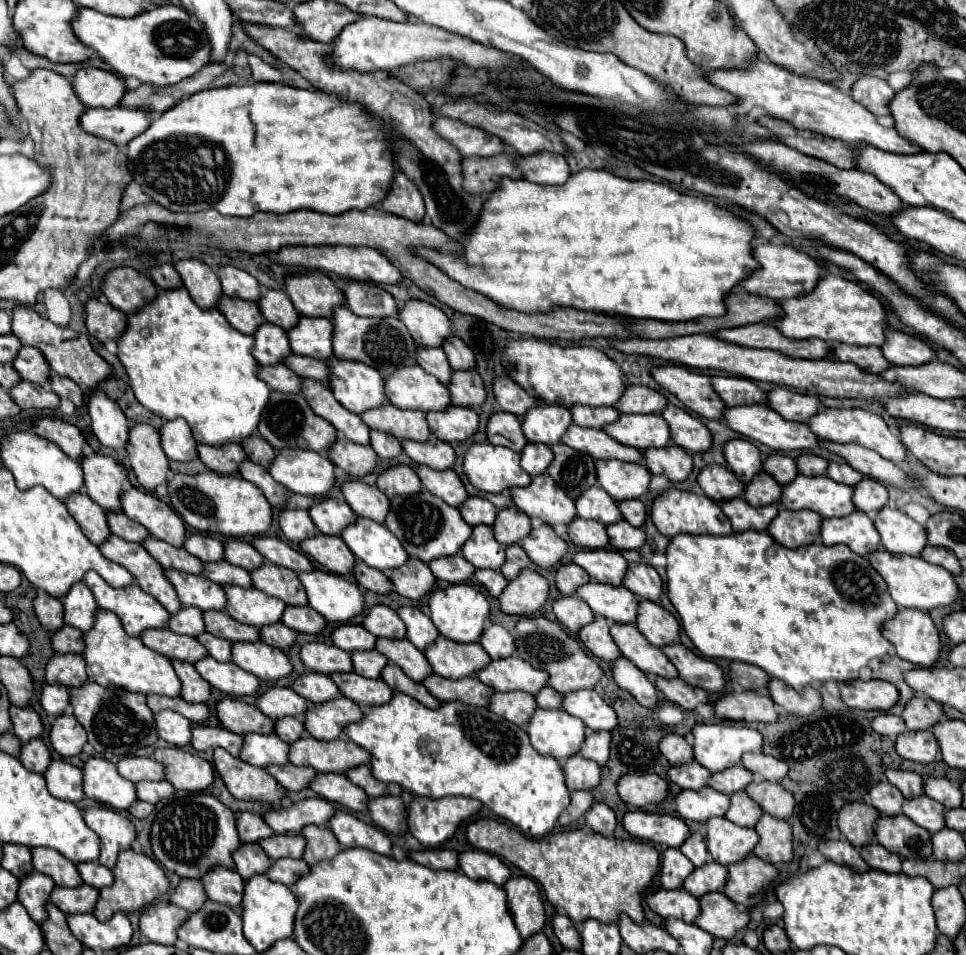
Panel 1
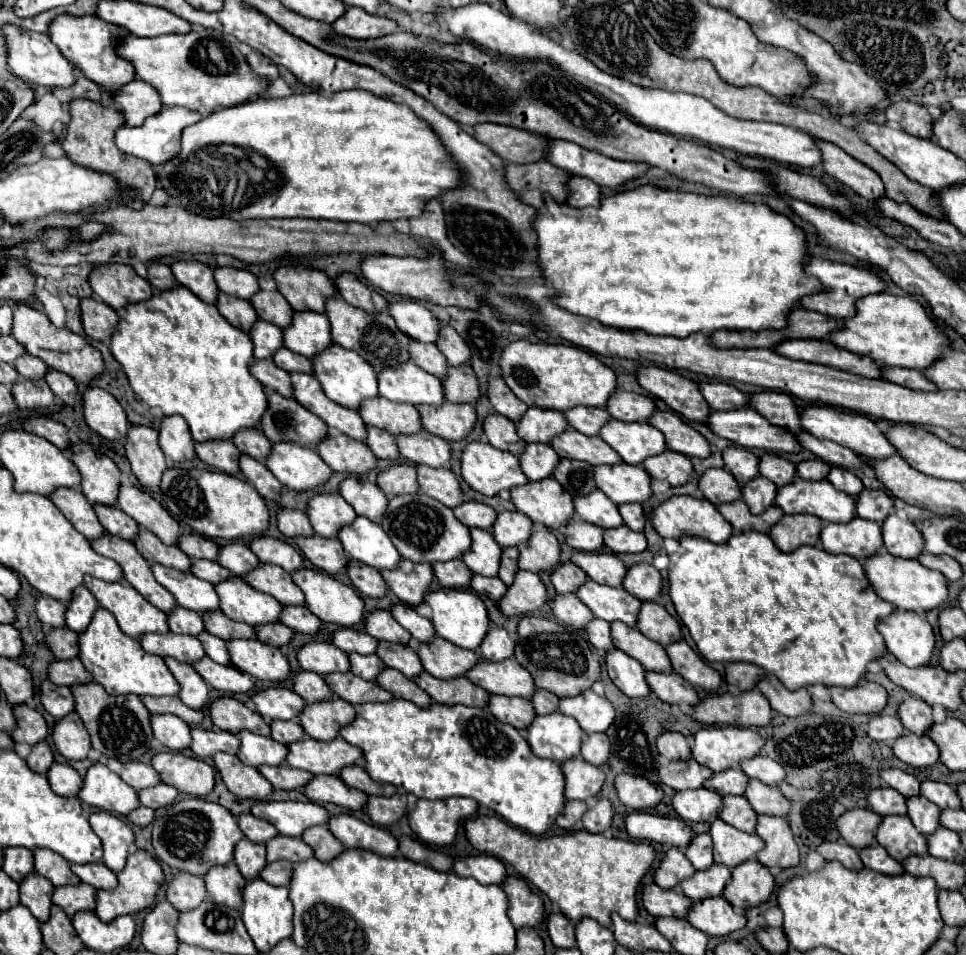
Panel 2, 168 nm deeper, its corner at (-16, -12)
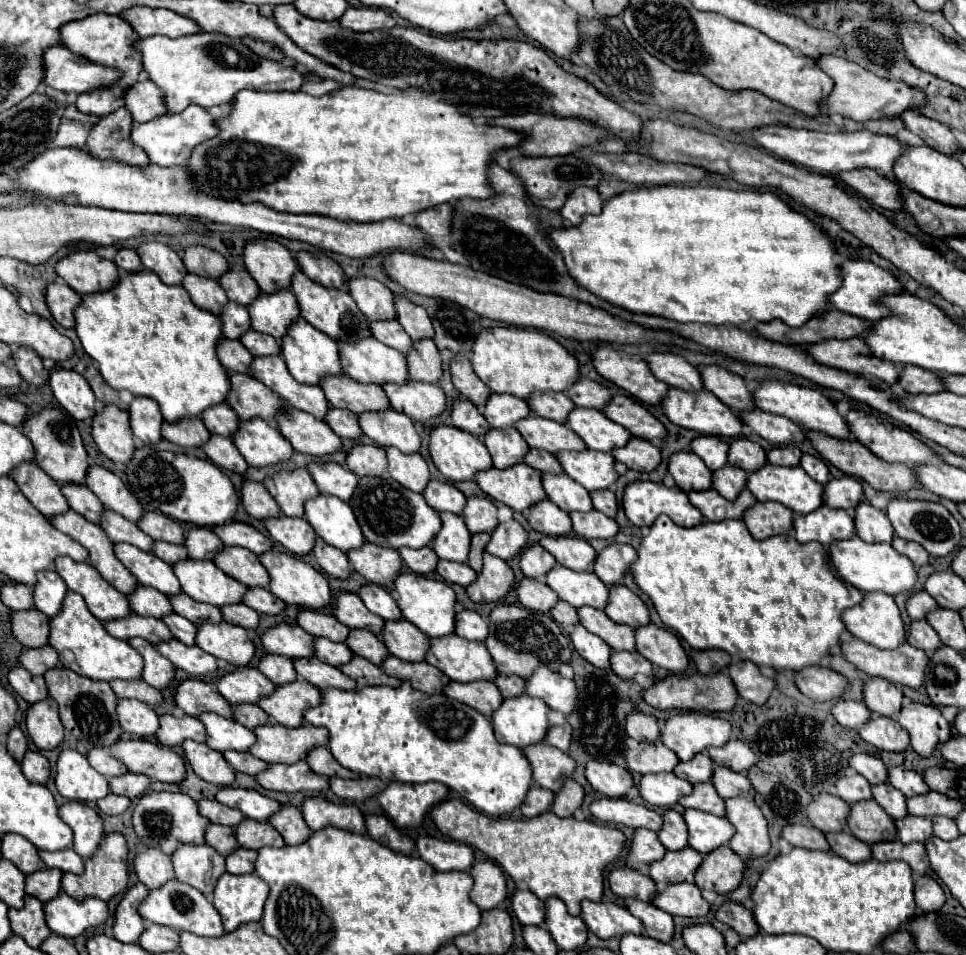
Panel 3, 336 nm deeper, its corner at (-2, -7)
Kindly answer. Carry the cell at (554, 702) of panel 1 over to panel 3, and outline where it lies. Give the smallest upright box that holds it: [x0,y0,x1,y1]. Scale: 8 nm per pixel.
[494,675,524,699]

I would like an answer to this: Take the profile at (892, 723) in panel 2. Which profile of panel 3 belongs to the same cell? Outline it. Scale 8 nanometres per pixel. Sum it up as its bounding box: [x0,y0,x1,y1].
[832,699,872,729]

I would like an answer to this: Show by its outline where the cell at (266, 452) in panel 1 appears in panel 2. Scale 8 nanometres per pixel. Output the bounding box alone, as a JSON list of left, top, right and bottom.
[232,428,272,462]

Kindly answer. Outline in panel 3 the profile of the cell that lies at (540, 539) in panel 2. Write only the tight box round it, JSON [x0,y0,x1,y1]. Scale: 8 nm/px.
[486,521,528,561]

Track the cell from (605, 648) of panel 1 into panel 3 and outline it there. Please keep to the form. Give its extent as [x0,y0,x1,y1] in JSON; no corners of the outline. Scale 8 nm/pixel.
[550,601,580,629]

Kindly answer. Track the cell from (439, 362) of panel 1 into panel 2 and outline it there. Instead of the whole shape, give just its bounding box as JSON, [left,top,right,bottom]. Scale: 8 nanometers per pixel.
[408,340,448,378]

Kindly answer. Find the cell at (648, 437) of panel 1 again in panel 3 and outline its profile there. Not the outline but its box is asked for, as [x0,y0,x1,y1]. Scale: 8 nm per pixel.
[568,409,632,453]

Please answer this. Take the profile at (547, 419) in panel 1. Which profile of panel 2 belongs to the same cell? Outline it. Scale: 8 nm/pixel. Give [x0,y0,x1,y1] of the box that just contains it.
[516,408,568,442]

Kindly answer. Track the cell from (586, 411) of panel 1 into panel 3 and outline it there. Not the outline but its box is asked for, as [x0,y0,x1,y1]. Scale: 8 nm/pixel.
[528,393,576,425]

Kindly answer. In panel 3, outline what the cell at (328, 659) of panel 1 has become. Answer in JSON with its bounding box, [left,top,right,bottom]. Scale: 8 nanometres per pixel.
[262,625,314,659]

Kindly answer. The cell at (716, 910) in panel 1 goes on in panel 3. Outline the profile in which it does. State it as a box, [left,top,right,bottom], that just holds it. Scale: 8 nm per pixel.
[654,883,710,919]

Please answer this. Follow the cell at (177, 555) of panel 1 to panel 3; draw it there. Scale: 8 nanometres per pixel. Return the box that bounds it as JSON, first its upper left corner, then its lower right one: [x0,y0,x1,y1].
[100,509,154,551]

